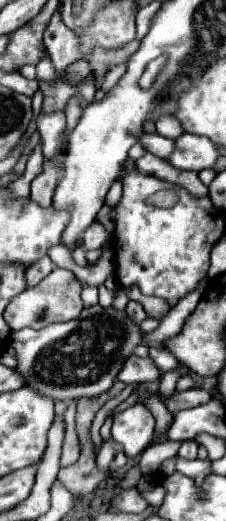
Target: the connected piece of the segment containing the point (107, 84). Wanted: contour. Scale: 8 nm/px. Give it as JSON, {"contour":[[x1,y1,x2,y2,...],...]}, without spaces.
{"contour":[[124,65,112,67,112,69,106,73,106,77,104,77,102,85,100,85,100,91,110,91,110,89,118,83,118,79,120,79,124,73,126,73,126,67,124,67]]}

